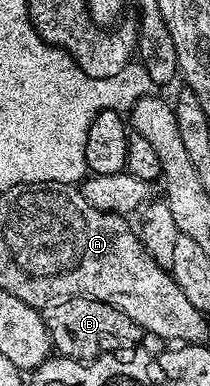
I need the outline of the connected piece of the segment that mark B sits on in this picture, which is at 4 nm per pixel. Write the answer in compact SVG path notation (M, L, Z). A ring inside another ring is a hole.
M73 296L69 300L58 300L57 303L48 305L43 315L52 347L70 360L88 362L102 354L113 354L118 350L125 350L128 344L137 346L141 342L141 327L131 322L127 314L123 314L107 302Z

